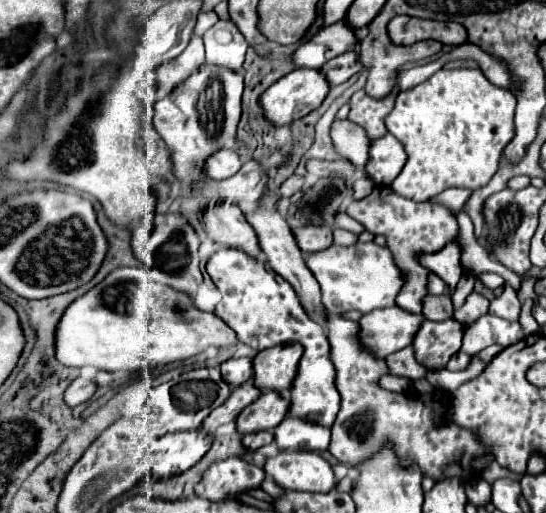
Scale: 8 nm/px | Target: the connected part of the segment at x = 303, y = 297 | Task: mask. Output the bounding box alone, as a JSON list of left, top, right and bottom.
[249,190,327,322]

